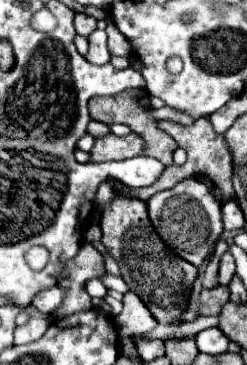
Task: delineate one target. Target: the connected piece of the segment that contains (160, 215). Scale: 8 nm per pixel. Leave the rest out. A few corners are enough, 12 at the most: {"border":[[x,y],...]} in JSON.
{"border":[[199,178],[147,200],[161,240],[201,266],[221,236],[221,202]]}

